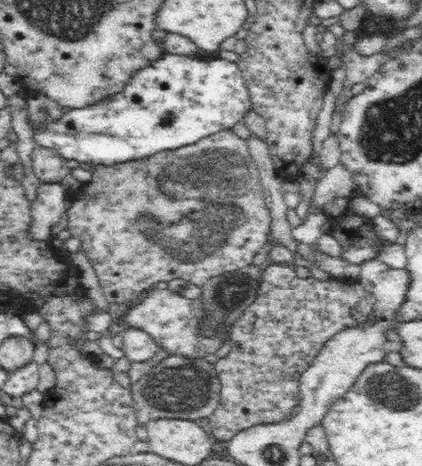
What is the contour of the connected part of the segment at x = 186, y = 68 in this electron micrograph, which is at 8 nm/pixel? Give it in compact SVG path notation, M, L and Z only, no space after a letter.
M167 53L152 68L140 71L126 86L124 93L83 109L71 109L54 122L33 122L28 115L36 146L57 150L63 158L78 163L111 166L122 162L149 158L162 151L195 145L203 138L241 122L251 109L244 77L236 63L222 59L197 60L189 56Z

